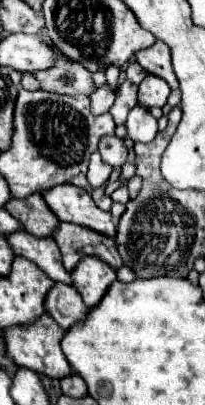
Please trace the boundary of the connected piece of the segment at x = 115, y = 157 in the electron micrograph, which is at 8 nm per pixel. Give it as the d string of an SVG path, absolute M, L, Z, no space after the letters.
M105 135L99 141L99 153L103 157L105 163L109 163L111 167L121 167L127 159L127 147L123 143L123 139L115 137L115 135Z

